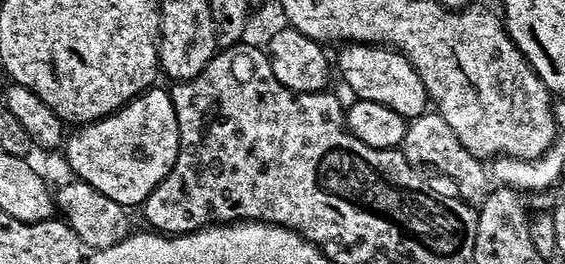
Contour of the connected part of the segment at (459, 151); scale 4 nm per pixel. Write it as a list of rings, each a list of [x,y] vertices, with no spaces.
[[[437,111],[424,112],[418,118],[409,122],[400,150],[406,157],[407,163],[415,167],[416,170],[422,171],[430,169],[448,177],[456,185],[456,188],[442,187],[440,192],[444,196],[460,198],[464,202],[476,207],[484,202],[485,197],[492,190],[492,181],[485,164],[481,160],[474,158],[473,155],[465,149],[461,142],[458,141],[458,137],[454,136],[454,131],[450,128],[450,125],[446,124],[446,121],[442,119],[440,113]]]

